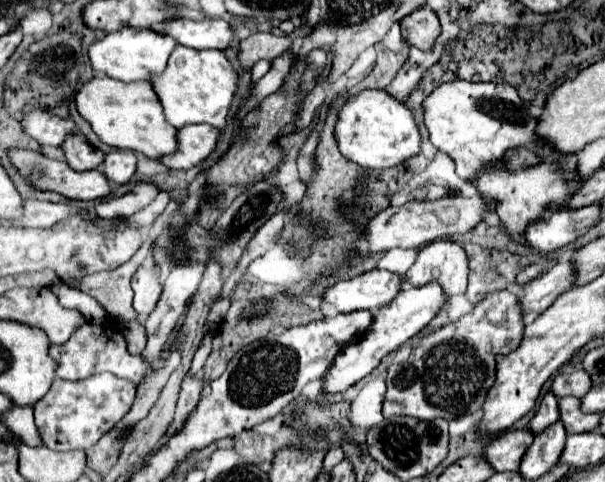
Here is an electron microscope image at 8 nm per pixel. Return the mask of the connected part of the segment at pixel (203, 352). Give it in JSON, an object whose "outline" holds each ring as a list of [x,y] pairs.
{"outline":[[[206,335],[202,340],[192,360],[191,368],[189,370],[191,375],[197,375],[202,371],[210,352],[212,351],[212,340],[211,335]]]}

